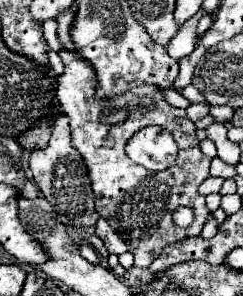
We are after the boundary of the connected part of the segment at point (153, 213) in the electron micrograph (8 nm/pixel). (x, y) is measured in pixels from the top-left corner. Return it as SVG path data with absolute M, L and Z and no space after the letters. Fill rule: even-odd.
M60 49L58 55L62 57L66 69L58 77L56 99L62 105L62 111L70 119L72 143L80 151L80 155L84 157L84 163L88 167L88 175L90 175L92 191L94 191L96 211L126 241L128 251L134 255L134 265L146 269L160 255L160 251L166 245L182 241L186 237L200 235L200 231L202 231L202 227L206 223L206 217L208 217L208 209L206 209L204 197L198 193L198 187L210 175L208 173L210 157L206 157L200 151L200 145L198 145L198 139L196 139L196 127L186 117L186 111L172 107L164 99L164 93L162 93L160 87L144 83L144 85L134 87L132 91L122 93L118 99L114 99L112 109L98 107L98 103L94 103L94 71L90 71L90 65L86 63L86 59L80 59L76 55L76 51L68 51L68 49ZM146 95L156 105L156 109L152 113L140 115L138 111L132 111L126 117L124 125L102 123L104 115L110 115L110 113L114 113L118 109L136 107L138 99L146 97ZM144 125L160 125L160 127L164 127L164 129L168 129L172 133L172 137L178 143L176 165L152 175L150 171L146 171L144 167L134 165L128 159L128 155L124 151L126 143ZM178 205L188 205L188 207L194 209L194 215L196 215L194 223L190 227L186 227L186 229L176 229L172 225L172 211Z

